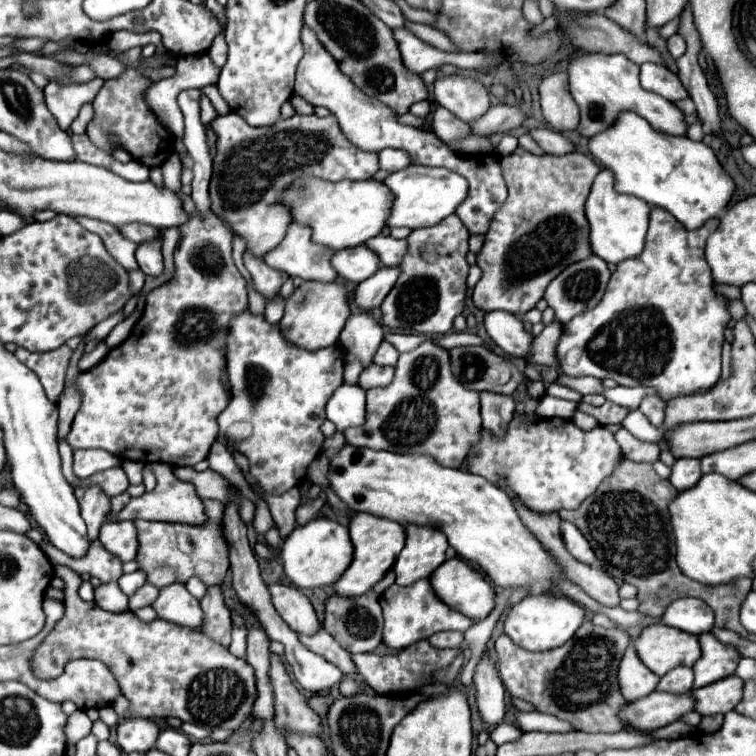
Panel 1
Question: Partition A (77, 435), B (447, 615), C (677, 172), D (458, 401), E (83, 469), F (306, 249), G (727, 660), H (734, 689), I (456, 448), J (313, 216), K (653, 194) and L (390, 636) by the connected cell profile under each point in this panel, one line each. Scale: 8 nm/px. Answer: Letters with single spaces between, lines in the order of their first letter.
A
B L
C K
D I
E
F
G
H
J

